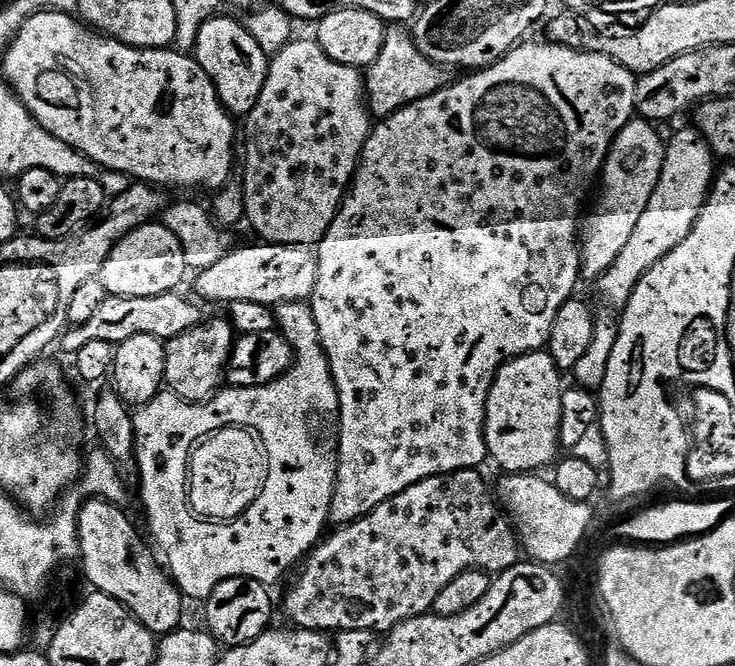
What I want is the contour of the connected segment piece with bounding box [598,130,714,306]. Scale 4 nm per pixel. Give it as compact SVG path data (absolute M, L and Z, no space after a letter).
M691 131L680 132L667 141L662 174L654 194L650 194L650 202L646 202L646 210L642 218L638 218L638 226L634 226L634 234L630 234L630 242L626 242L622 254L618 254L614 264L600 275L600 296L612 304L623 306L628 303L642 277L691 234L700 211L708 202L714 183L714 153L699 131Z

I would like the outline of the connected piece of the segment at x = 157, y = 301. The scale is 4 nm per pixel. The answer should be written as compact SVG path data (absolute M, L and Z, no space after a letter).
M177 290L146 298L105 295L102 306L98 306L98 311L90 317L89 321L67 329L69 332L64 336L64 348L68 354L75 354L89 342L110 342L118 345L126 342L126 338L134 338L138 334L150 334L154 338L167 342L175 336L181 336L186 330L196 328L206 320L205 305L199 299L191 295L183 296L182 293L183 291Z

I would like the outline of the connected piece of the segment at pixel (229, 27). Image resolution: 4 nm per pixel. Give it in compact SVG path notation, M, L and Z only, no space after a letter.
M217 14L200 27L194 59L210 78L225 110L233 117L247 118L258 102L258 94L262 94L262 86L266 86L270 58L241 21L239 24L238 21L224 15Z

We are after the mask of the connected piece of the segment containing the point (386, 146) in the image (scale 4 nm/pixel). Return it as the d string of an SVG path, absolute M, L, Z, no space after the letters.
M521 42L507 52L505 56L496 64L491 64L489 68L481 68L473 71L465 80L449 83L447 88L434 93L433 96L422 98L413 104L394 113L393 116L381 119L380 124L371 129L369 138L364 144L364 151L360 153L360 162L356 169L355 177L348 189L330 230L321 239L318 245L316 260L318 262L318 278L314 282L314 290L310 297L310 307L320 335L320 345L324 347L324 353L328 355L328 365L332 371L332 381L336 383L336 392L340 395L340 406L338 417L340 416L340 460L336 464L336 489L332 495L332 514L331 523L336 526L352 524L355 520L360 520L366 514L370 514L379 504L394 498L402 490L414 486L431 476L447 476L450 472L467 472L479 469L480 463L488 456L488 444L484 440L484 417L488 415L488 392L492 388L492 382L496 378L501 366L507 364L509 360L515 360L518 356L525 356L527 352L539 352L549 343L551 338L551 328L554 326L558 312L564 303L573 299L576 283L581 283L582 273L580 270L581 245L578 243L578 233L582 228L582 212L580 207L584 204L584 199L588 196L588 191L592 188L592 183L597 183L598 177L604 171L604 159L612 149L612 143L616 141L616 135L624 129L629 122L637 115L636 111L636 81L637 77L630 70L623 68L618 62L606 58L597 52L582 52L578 48L567 48L561 44L543 42L544 44L528 44Z

